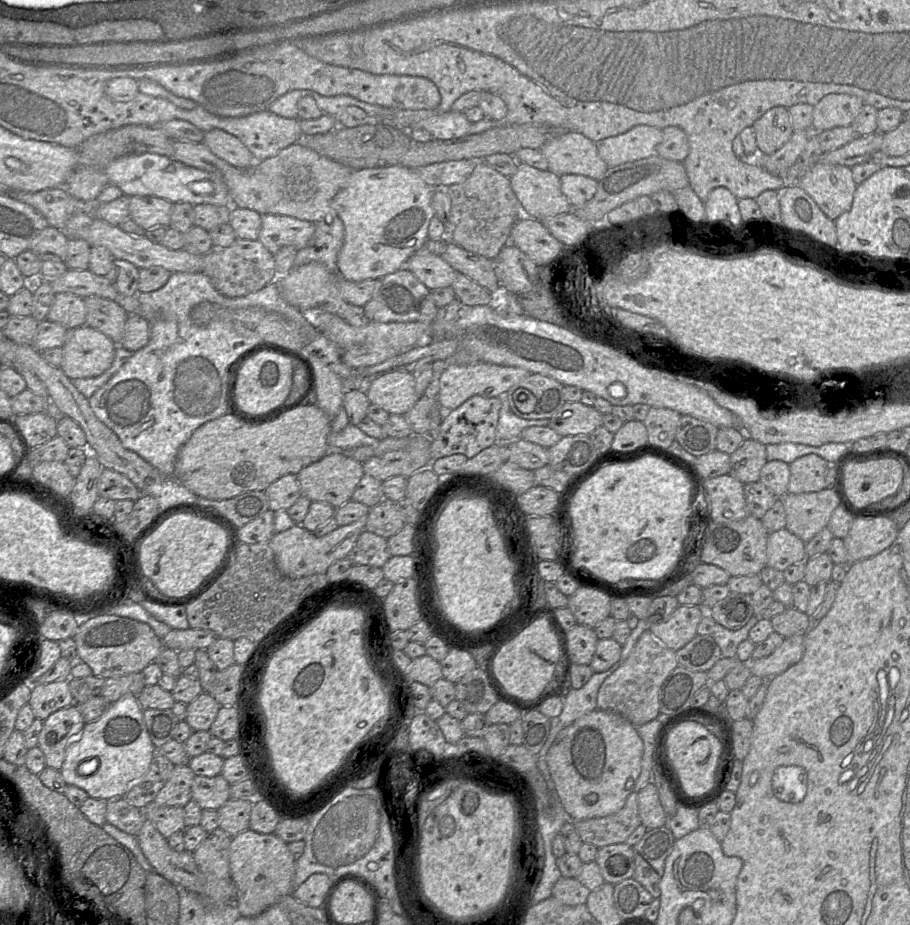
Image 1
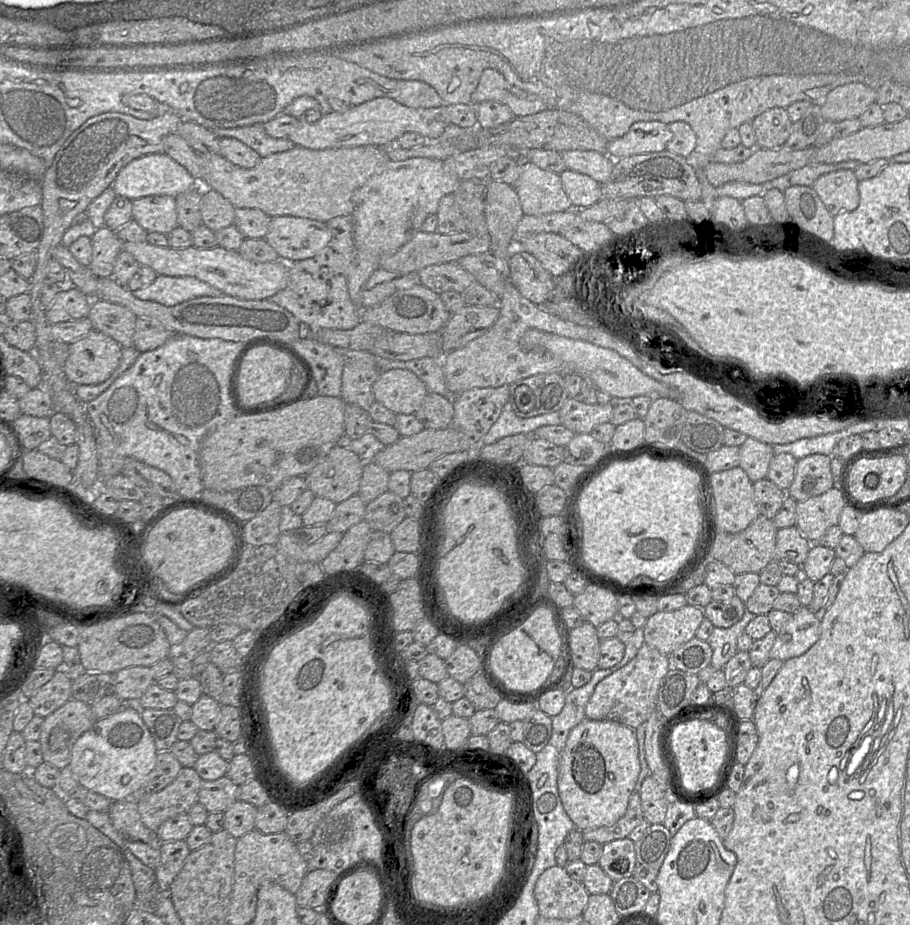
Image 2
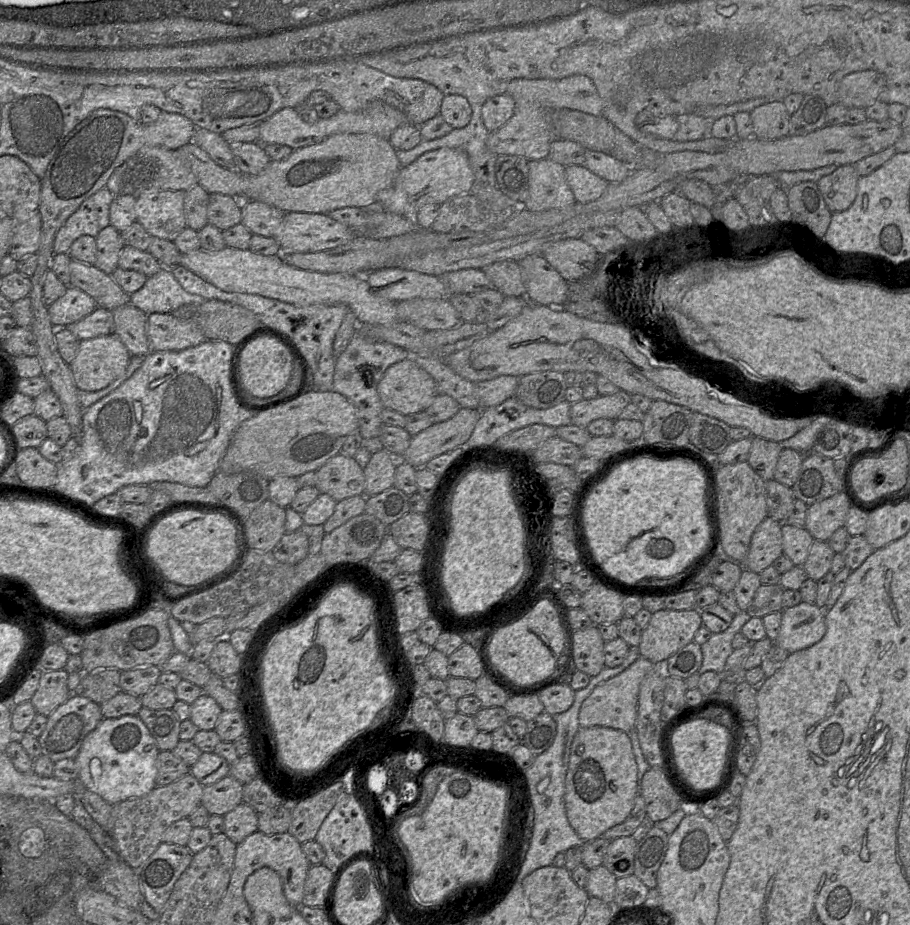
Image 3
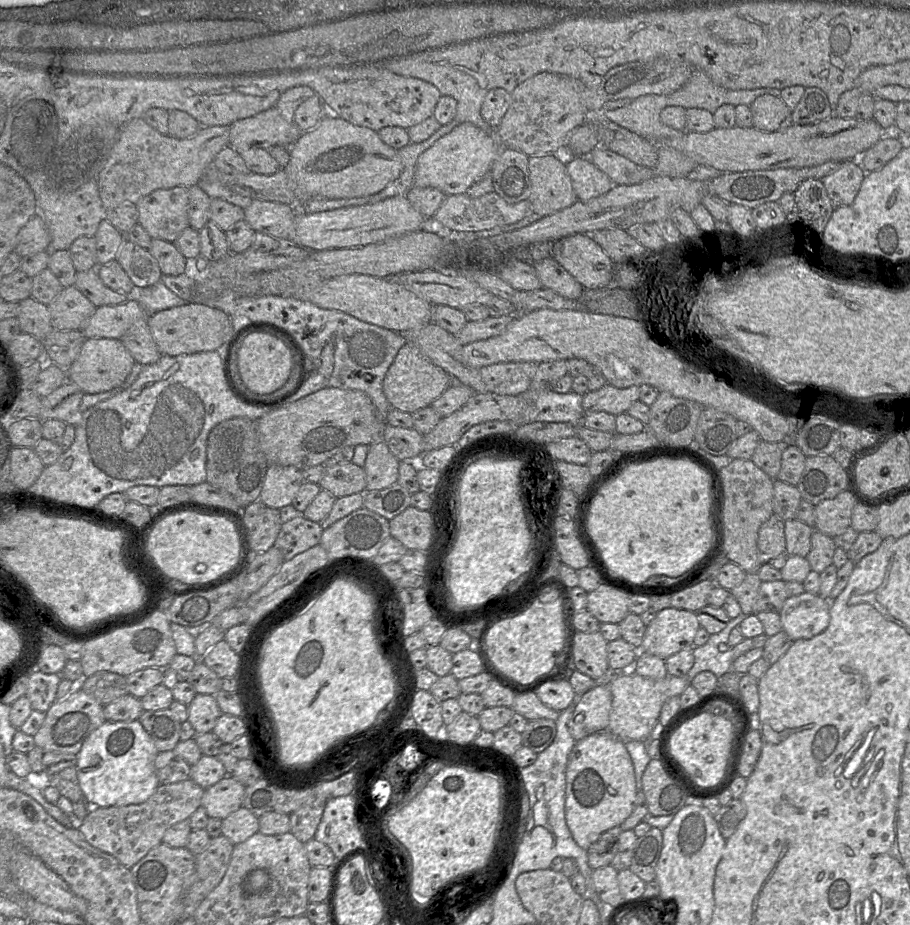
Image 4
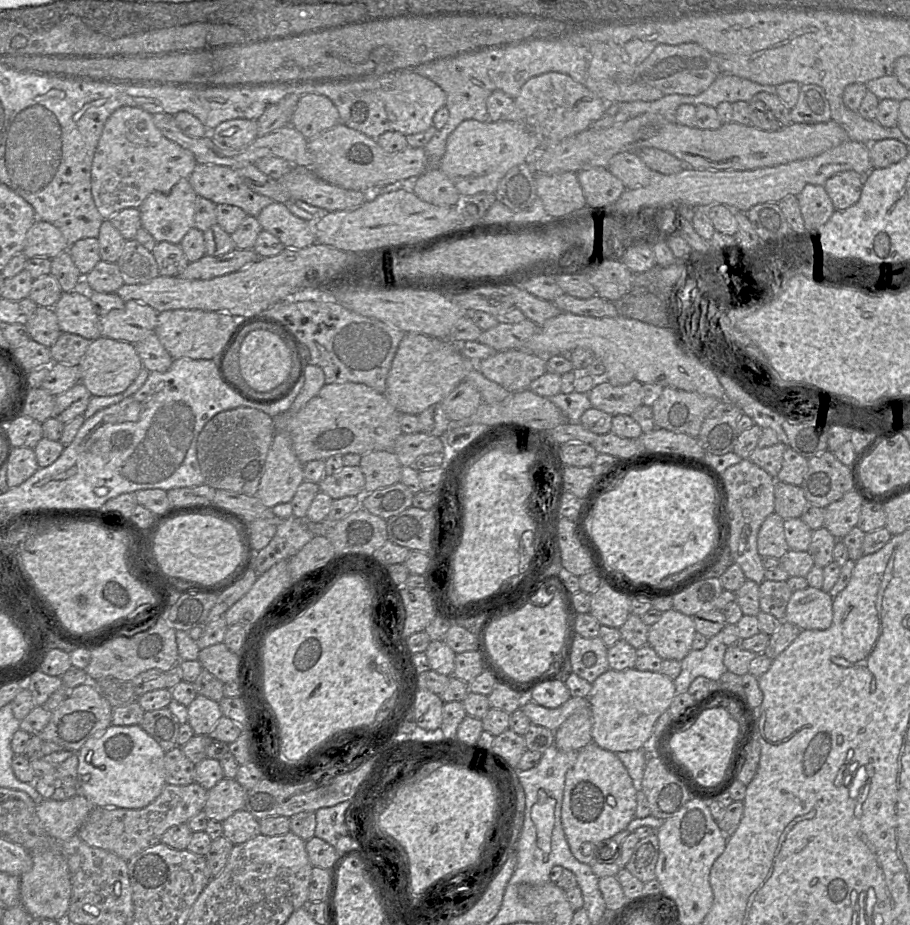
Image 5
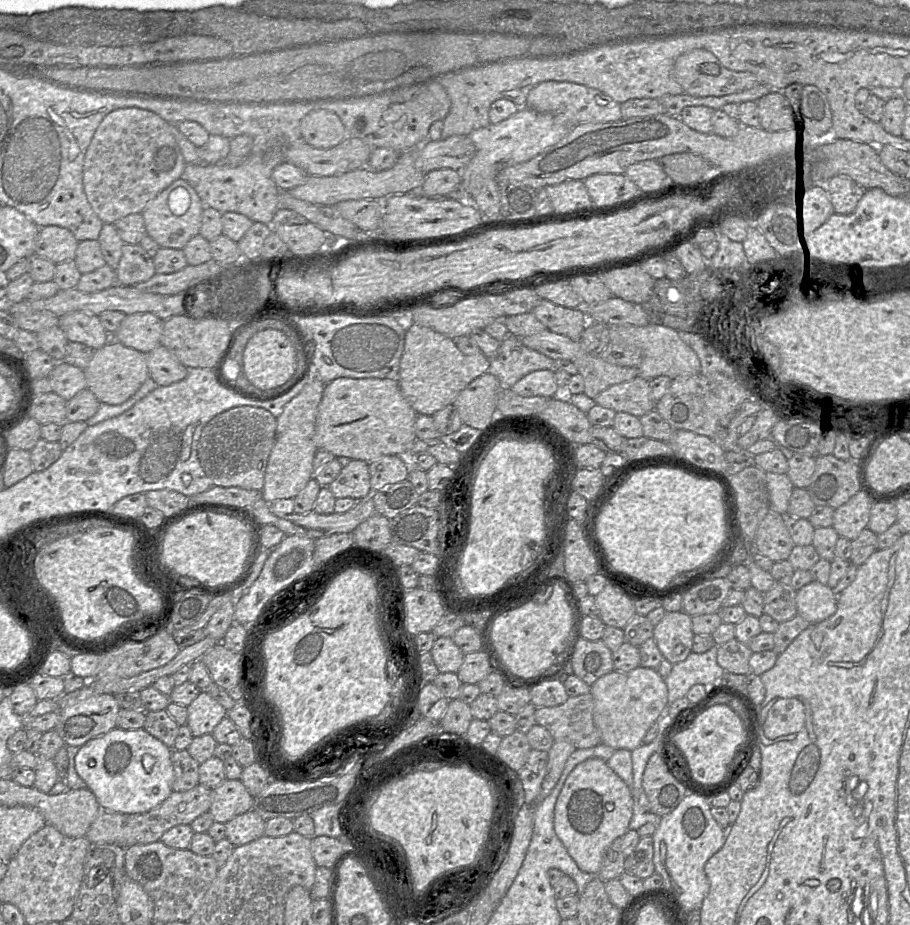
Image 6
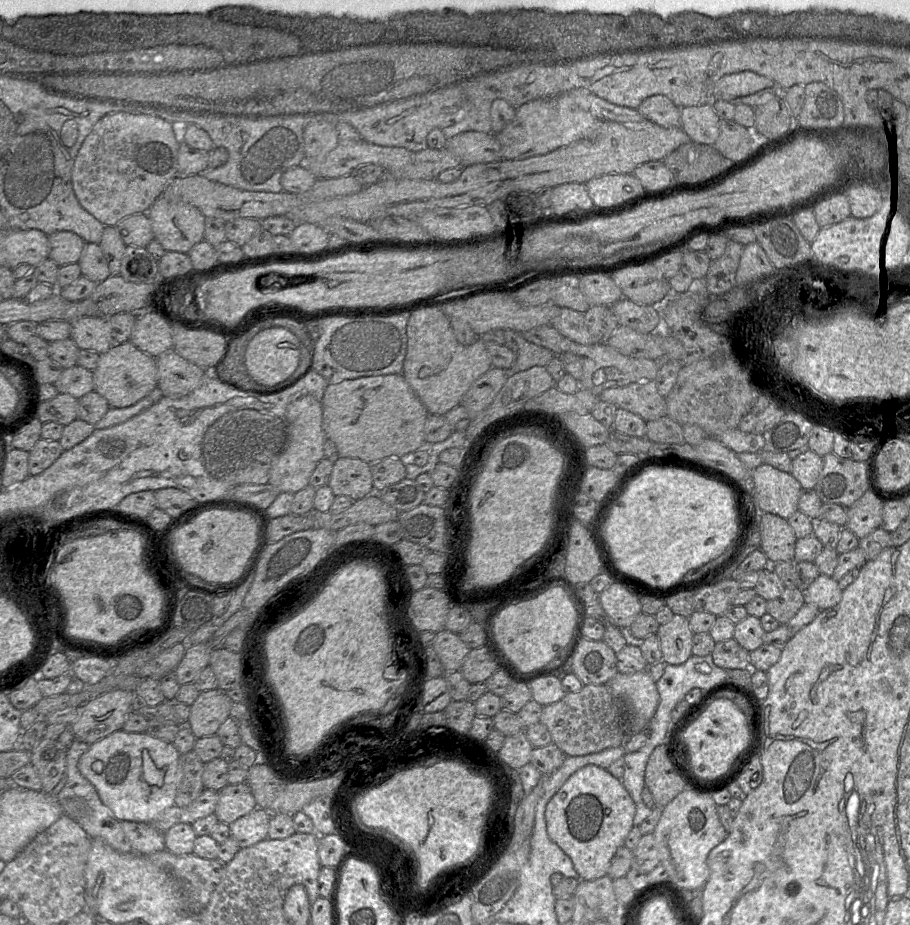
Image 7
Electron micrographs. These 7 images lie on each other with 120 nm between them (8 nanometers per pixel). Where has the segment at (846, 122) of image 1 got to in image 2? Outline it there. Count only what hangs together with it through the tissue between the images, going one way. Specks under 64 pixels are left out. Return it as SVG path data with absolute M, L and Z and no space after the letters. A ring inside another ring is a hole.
M853 82L830 91L820 109L825 121L838 123L860 117L874 102L876 103L876 92L873 89Z

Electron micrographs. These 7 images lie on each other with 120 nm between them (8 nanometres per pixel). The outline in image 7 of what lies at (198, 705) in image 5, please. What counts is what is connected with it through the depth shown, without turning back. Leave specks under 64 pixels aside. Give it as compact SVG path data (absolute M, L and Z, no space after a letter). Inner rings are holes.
M219 688L201 691L190 705L187 726L196 739L215 735L230 716L232 700Z

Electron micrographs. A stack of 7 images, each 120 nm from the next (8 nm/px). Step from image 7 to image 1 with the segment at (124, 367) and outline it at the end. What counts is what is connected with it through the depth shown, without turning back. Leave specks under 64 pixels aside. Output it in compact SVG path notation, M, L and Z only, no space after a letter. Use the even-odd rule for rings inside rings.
M87 325L69 330L63 349L62 371L70 379L92 378L112 364L117 344Z

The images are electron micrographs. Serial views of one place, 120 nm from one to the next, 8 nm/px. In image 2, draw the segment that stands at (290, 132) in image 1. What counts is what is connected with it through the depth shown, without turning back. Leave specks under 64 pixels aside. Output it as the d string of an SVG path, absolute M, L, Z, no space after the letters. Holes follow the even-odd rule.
M263 124L237 128L208 129L218 138L237 139L253 149L261 158L275 153L291 150L294 143L288 138L272 138L264 129Z

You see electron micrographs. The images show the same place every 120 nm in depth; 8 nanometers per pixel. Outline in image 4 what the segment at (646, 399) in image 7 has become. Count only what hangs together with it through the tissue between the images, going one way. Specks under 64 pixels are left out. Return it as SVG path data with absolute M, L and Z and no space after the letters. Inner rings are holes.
M605 384L596 391L583 395L582 407L585 413L603 411L612 415L626 413L631 404L639 400L640 388L633 385L627 388L616 388Z

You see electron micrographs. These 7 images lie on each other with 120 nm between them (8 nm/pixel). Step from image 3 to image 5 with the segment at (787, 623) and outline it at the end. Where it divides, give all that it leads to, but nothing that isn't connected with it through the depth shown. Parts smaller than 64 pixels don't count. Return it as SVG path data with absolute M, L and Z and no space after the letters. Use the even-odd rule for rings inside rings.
M806 587L792 592L785 620L802 630L825 630L833 620L833 597L823 589Z

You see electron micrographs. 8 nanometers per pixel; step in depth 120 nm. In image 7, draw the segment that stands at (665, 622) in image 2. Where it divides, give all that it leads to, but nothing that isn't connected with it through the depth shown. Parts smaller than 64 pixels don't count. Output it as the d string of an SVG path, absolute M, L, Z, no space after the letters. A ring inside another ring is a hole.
M673 615L656 633L665 664L680 665L692 656L693 635L689 618Z

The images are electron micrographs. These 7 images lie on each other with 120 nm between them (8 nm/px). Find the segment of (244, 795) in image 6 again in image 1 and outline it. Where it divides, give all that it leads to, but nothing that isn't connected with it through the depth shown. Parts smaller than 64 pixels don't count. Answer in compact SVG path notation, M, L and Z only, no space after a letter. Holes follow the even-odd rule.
M195 776L191 797L202 810L218 810L230 799L230 784L221 776Z

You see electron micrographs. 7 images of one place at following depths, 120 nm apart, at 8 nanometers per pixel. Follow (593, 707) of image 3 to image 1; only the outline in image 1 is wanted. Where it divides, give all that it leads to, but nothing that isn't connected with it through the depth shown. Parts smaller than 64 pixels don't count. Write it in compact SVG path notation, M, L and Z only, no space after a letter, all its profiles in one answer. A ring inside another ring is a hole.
M649 629L644 631L625 662L601 684L597 708L616 712L636 727L659 719L660 691L678 665L676 651L665 646Z

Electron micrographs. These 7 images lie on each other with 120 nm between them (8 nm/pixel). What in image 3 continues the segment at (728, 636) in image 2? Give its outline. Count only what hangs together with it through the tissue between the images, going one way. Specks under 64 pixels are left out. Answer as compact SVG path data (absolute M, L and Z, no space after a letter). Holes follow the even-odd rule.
M747 611L734 615L730 626L720 633L712 633L710 639L701 645L702 664L698 669L700 674L712 670L722 673L726 660L733 652L732 640L736 633L741 631L743 625L751 618Z

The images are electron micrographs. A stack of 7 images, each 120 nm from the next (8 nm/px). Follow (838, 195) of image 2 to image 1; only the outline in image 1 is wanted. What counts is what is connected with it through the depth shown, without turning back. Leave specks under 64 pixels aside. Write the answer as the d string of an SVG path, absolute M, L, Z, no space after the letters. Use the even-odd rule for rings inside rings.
M820 161L804 171L797 184L832 220L851 208L857 186L851 167Z

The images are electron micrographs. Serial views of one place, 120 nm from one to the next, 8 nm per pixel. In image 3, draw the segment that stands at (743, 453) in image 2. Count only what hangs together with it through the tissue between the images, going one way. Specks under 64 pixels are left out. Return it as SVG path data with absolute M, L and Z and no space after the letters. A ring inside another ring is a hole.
M753 437L747 462L763 480L772 480L782 449L779 442Z

